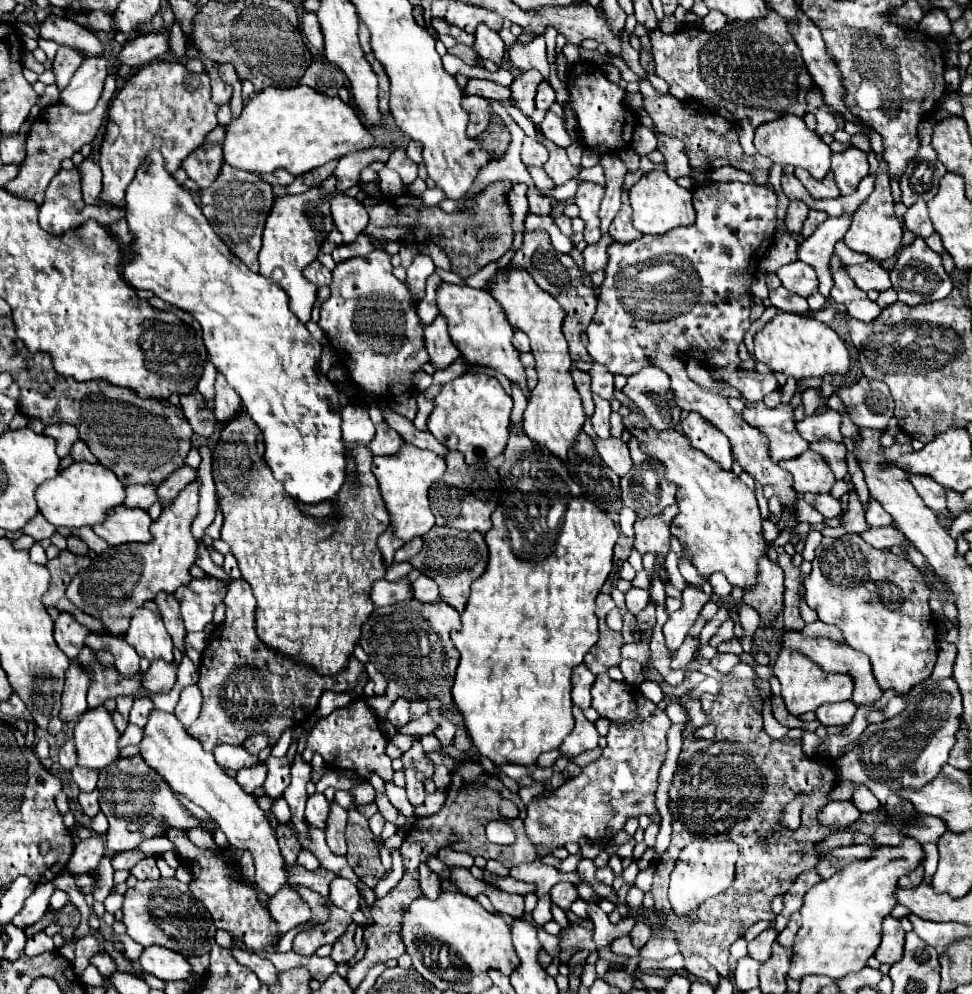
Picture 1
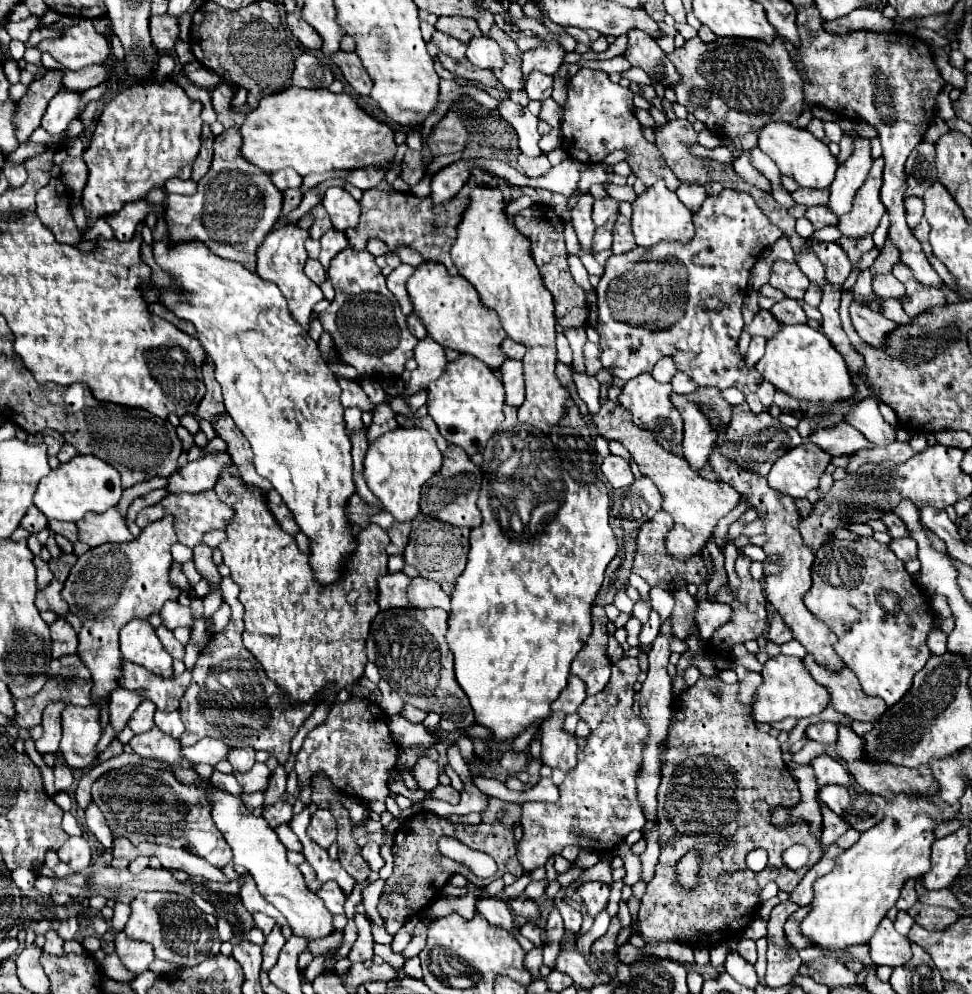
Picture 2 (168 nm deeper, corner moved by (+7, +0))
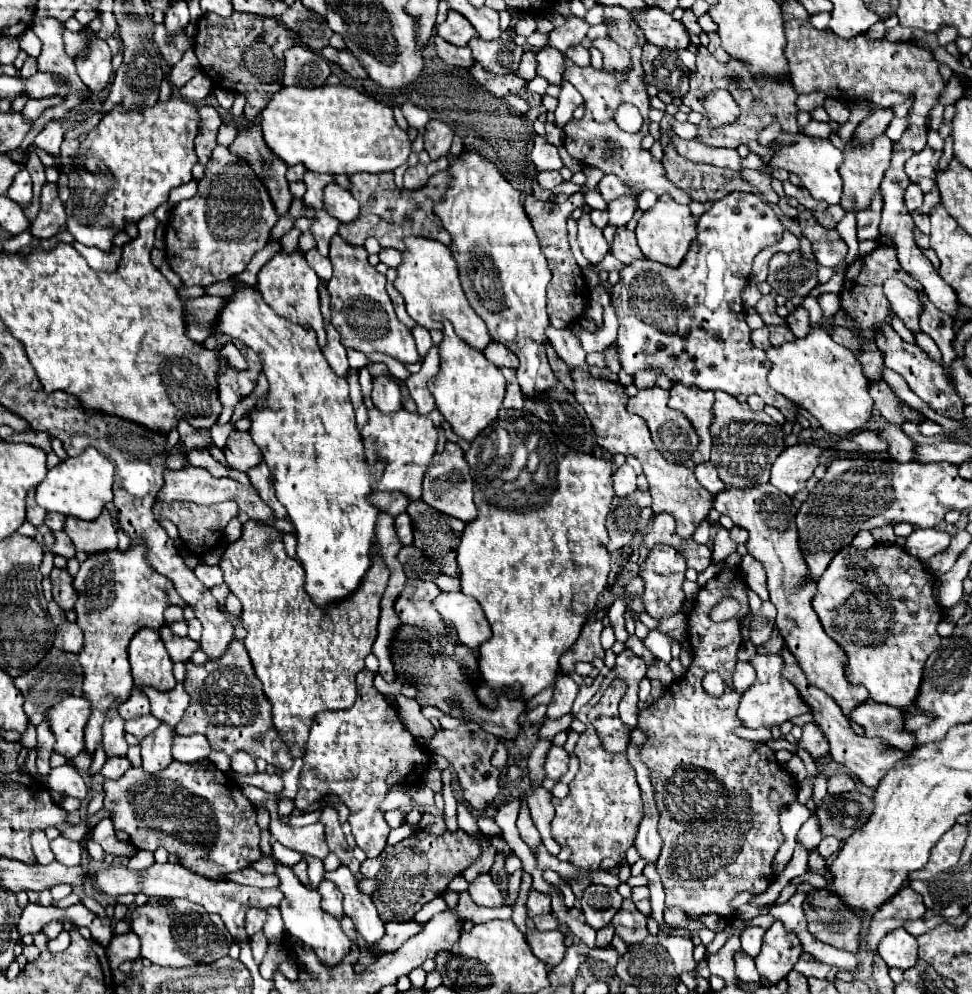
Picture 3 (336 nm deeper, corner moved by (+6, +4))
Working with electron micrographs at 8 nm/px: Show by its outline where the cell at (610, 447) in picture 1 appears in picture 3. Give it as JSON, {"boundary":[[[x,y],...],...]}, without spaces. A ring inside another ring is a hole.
{"boundary":[[[628,463],[620,465],[612,475],[612,483],[614,483],[614,493],[618,497],[630,495],[632,491],[636,491],[636,473],[634,473],[634,469]]]}

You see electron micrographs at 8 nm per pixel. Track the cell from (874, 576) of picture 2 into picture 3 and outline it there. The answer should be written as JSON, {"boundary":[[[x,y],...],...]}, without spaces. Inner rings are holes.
{"boundary":[[[876,543],[876,545],[872,545],[870,549],[866,549],[866,551],[864,551],[864,549],[856,549],[856,547],[852,547],[852,545],[840,549],[840,551],[834,555],[834,559],[830,561],[830,565],[826,567],[826,571],[822,573],[822,577],[818,579],[818,589],[816,589],[816,595],[814,595],[814,599],[812,599],[812,607],[814,607],[814,611],[816,611],[818,619],[820,619],[820,623],[824,625],[826,633],[828,633],[834,641],[838,641],[838,643],[842,645],[842,649],[844,649],[844,653],[846,653],[846,657],[848,657],[848,661],[846,661],[846,677],[848,677],[848,681],[854,683],[854,685],[864,685],[864,687],[868,689],[870,697],[872,697],[876,703],[886,703],[886,705],[892,705],[892,707],[902,707],[902,709],[908,709],[908,711],[916,711],[916,709],[914,709],[914,697],[916,697],[918,685],[920,685],[920,681],[922,681],[924,663],[926,663],[928,655],[930,655],[934,649],[938,649],[938,645],[940,645],[940,635],[936,633],[936,625],[938,625],[940,619],[942,619],[942,609],[940,609],[940,605],[936,603],[936,599],[932,601],[932,585],[934,585],[934,583],[936,583],[934,575],[930,575],[930,573],[926,571],[926,567],[922,565],[922,561],[918,561],[916,557],[910,557],[900,545],[886,545],[886,543]]]}

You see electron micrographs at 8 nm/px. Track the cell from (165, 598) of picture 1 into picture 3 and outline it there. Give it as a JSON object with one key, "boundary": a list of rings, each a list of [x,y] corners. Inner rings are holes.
{"boundary":[[[166,625],[160,627],[158,633],[160,633],[160,637],[162,637],[162,641],[164,641],[172,661],[186,661],[186,659],[190,659],[194,649],[198,647],[196,641],[192,641],[190,637],[178,637],[178,635],[174,635]]]}

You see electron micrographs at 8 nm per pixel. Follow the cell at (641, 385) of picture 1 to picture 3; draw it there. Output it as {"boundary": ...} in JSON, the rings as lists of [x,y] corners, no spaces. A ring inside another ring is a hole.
{"boundary":[[[648,387],[648,389],[640,389],[634,397],[628,399],[628,405],[626,405],[628,413],[634,413],[634,415],[640,415],[646,425],[650,427],[650,433],[652,433],[652,441],[656,445],[658,451],[664,453],[664,457],[668,461],[674,461],[674,463],[686,463],[690,459],[690,453],[694,453],[696,445],[698,445],[698,439],[696,439],[696,433],[690,425],[690,421],[686,421],[682,417],[682,413],[678,411],[672,411],[668,405],[666,405],[666,391],[662,387]]]}

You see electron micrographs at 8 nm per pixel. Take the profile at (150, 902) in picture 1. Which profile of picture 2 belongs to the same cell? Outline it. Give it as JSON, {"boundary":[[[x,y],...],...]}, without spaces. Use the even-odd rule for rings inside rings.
{"boundary":[[[139,893],[131,903],[131,917],[125,925],[125,933],[131,939],[151,943],[157,959],[181,967],[193,967],[207,957],[217,955],[223,943],[217,933],[217,915],[199,909],[191,899],[177,893]]]}

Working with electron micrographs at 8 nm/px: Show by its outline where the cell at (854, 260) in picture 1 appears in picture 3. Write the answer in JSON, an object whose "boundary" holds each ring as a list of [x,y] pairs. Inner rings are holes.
{"boundary":[[[876,193],[870,207],[856,215],[858,219],[858,241],[878,239],[878,223],[880,223],[880,209],[882,209],[882,195]]]}

